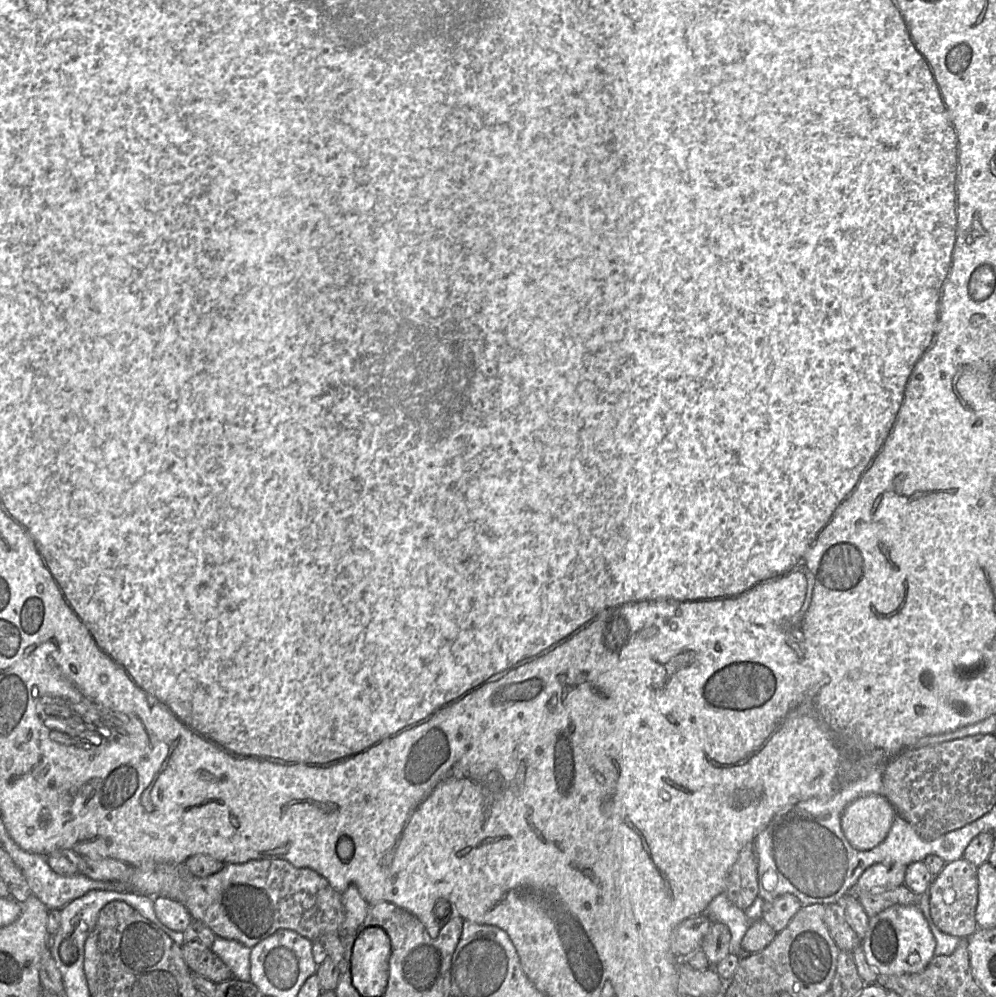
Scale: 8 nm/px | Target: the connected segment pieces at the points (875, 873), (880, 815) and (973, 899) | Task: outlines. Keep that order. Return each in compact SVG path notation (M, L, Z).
M876 863L868 867L850 891L853 894L872 889L890 889L904 884L905 865L901 863Z
M867 795L849 803L841 815L841 828L856 850L878 846L887 836L896 811L883 795Z
M964 857L945 864L939 874L934 876L928 888L931 917L944 933L968 938L978 928L975 911L978 903L977 867Z

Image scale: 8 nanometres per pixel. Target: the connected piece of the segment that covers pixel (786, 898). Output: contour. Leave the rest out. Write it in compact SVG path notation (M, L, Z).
M782 894L771 901L764 902L761 919L778 933L788 925L801 907L802 903L796 896Z

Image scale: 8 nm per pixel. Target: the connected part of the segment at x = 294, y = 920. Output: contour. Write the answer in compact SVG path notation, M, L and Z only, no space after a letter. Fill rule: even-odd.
M259 859L223 864L221 870L208 877L196 877L187 871L184 865L147 862L134 867L127 881L117 882L119 889L116 891L174 899L186 907L193 920L203 922L216 936L238 941L249 948L279 929L293 930L311 941L318 941L325 934L342 934L345 920L342 894L311 869L294 867L285 860Z

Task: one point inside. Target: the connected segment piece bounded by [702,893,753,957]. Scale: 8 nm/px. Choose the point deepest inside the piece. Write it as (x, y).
(720, 910)

